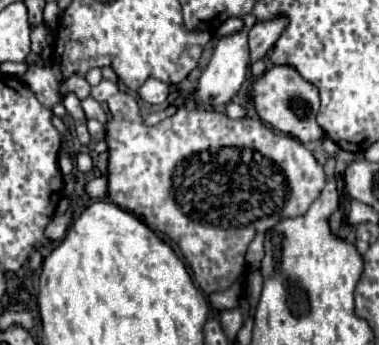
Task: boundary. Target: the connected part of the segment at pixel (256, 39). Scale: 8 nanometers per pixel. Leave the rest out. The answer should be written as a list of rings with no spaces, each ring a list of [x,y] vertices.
[[[279,16],[279,18],[273,18],[269,22],[255,24],[249,30],[249,34],[247,34],[247,42],[249,42],[249,64],[265,58],[265,54],[271,50],[271,46],[279,38],[279,34],[285,30],[285,26],[287,26],[287,20]]]

